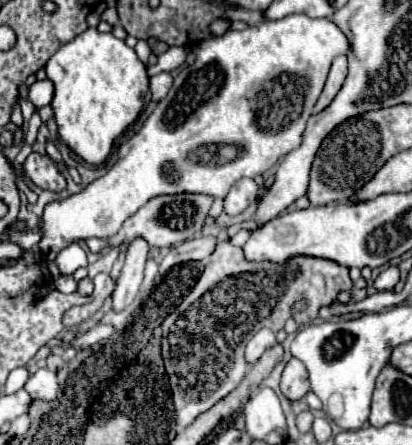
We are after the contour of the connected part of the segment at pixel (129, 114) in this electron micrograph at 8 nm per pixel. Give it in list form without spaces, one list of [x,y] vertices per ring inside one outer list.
[[[90,27],[66,45],[62,45],[46,63],[46,75],[54,85],[54,99],[52,111],[54,121],[58,125],[60,139],[86,163],[102,165],[110,155],[114,141],[136,121],[144,107],[144,95],[148,93],[148,75],[144,63],[138,59],[136,51],[130,49],[122,39],[116,39],[112,33],[100,33],[98,29]]]

